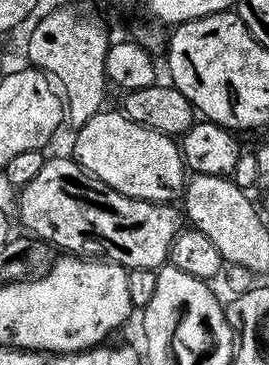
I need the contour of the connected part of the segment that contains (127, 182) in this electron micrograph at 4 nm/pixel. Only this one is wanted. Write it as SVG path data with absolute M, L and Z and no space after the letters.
M100 111L78 126L73 159L80 170L126 197L138 201L174 202L182 194L189 177L178 144L156 129L133 123L121 111L107 112Z

